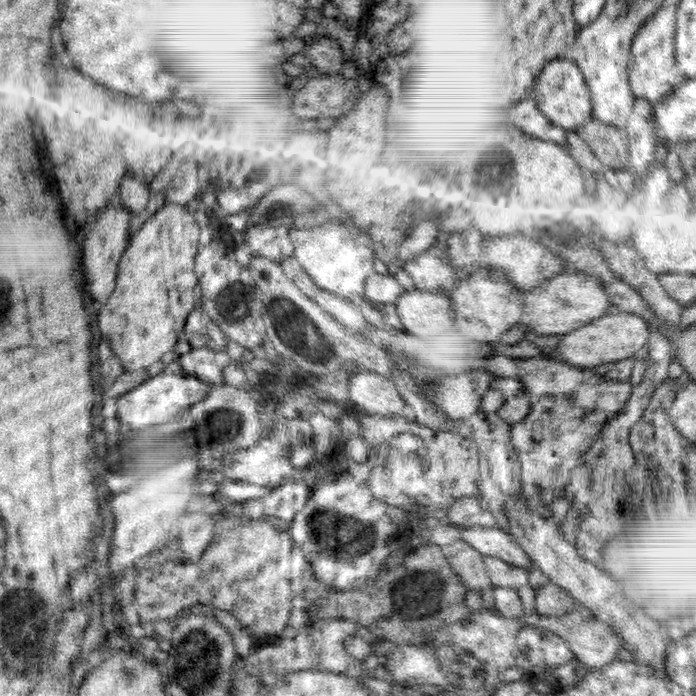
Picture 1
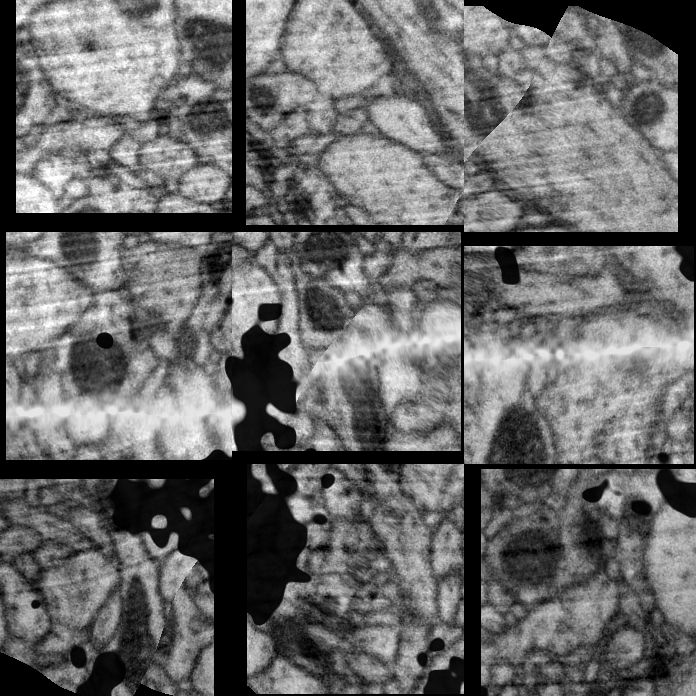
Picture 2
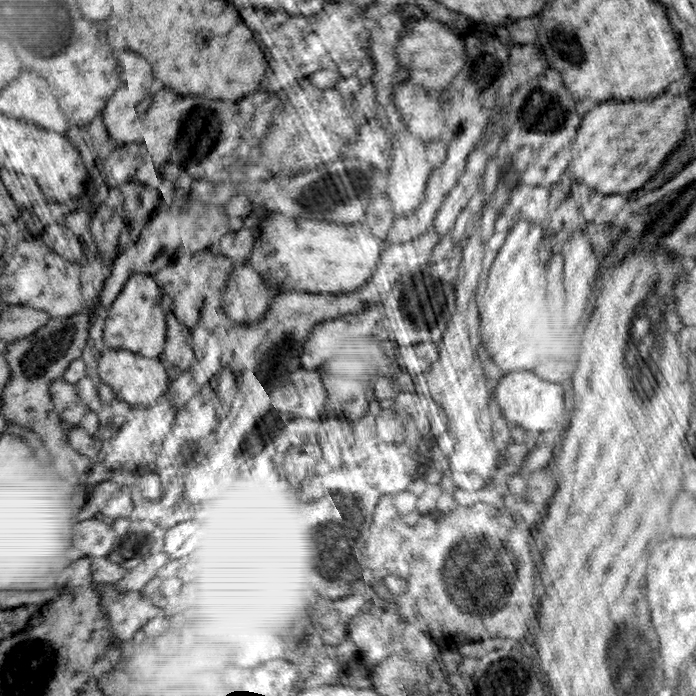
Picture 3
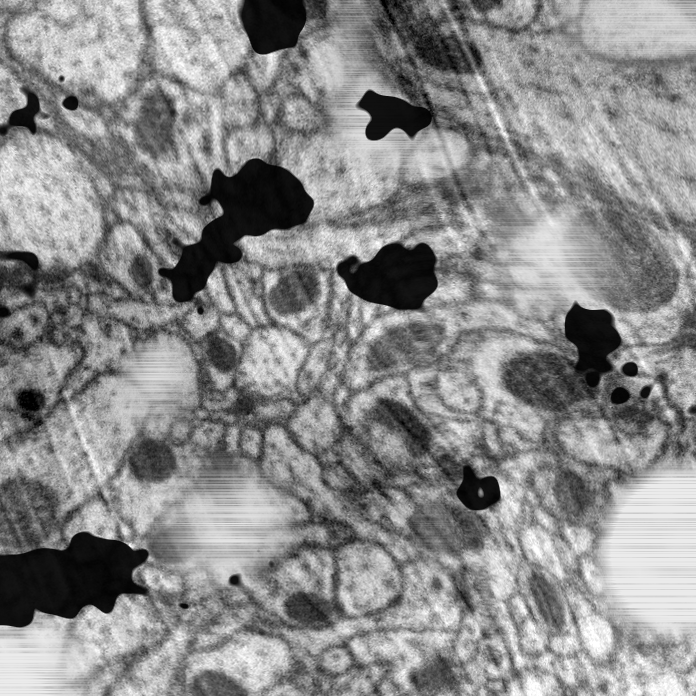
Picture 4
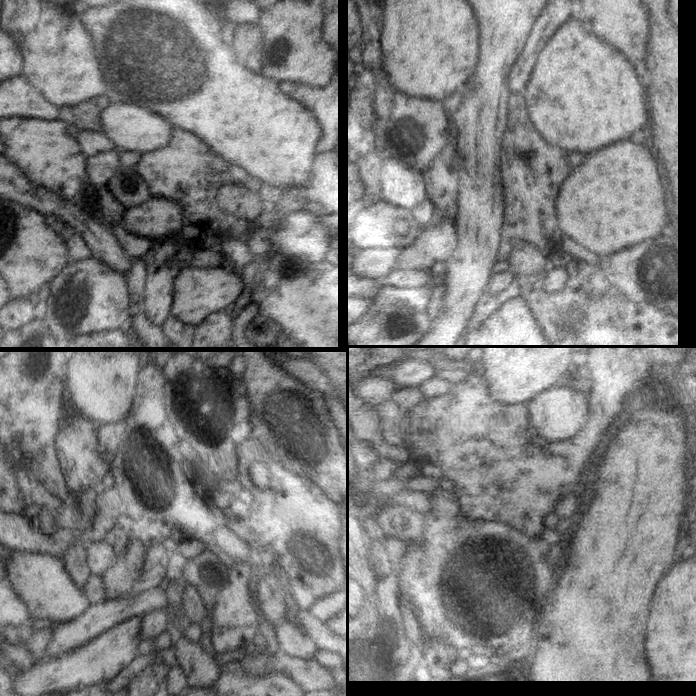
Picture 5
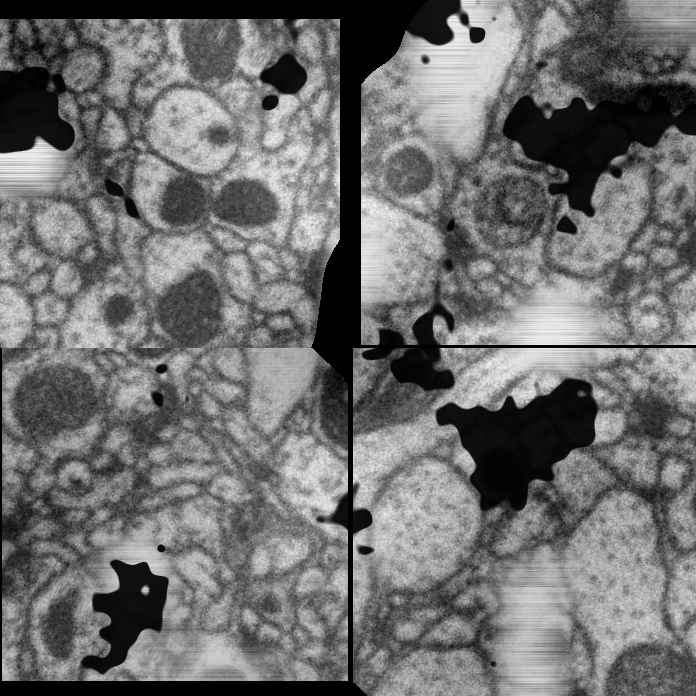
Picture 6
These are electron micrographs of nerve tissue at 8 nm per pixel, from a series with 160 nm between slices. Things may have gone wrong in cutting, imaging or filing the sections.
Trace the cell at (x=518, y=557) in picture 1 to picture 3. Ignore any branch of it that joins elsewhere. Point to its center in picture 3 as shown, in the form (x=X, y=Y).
(x=136, y=578)

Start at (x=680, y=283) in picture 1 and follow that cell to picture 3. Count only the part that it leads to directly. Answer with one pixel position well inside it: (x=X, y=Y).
(x=18, y=322)

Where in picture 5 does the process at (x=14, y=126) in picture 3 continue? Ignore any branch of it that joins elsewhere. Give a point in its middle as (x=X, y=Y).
(x=49, y=154)

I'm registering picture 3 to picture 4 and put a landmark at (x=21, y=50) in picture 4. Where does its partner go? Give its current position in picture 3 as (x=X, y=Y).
(x=607, y=0)

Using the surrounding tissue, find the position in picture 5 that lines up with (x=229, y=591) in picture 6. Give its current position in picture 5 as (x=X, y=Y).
(x=227, y=556)

